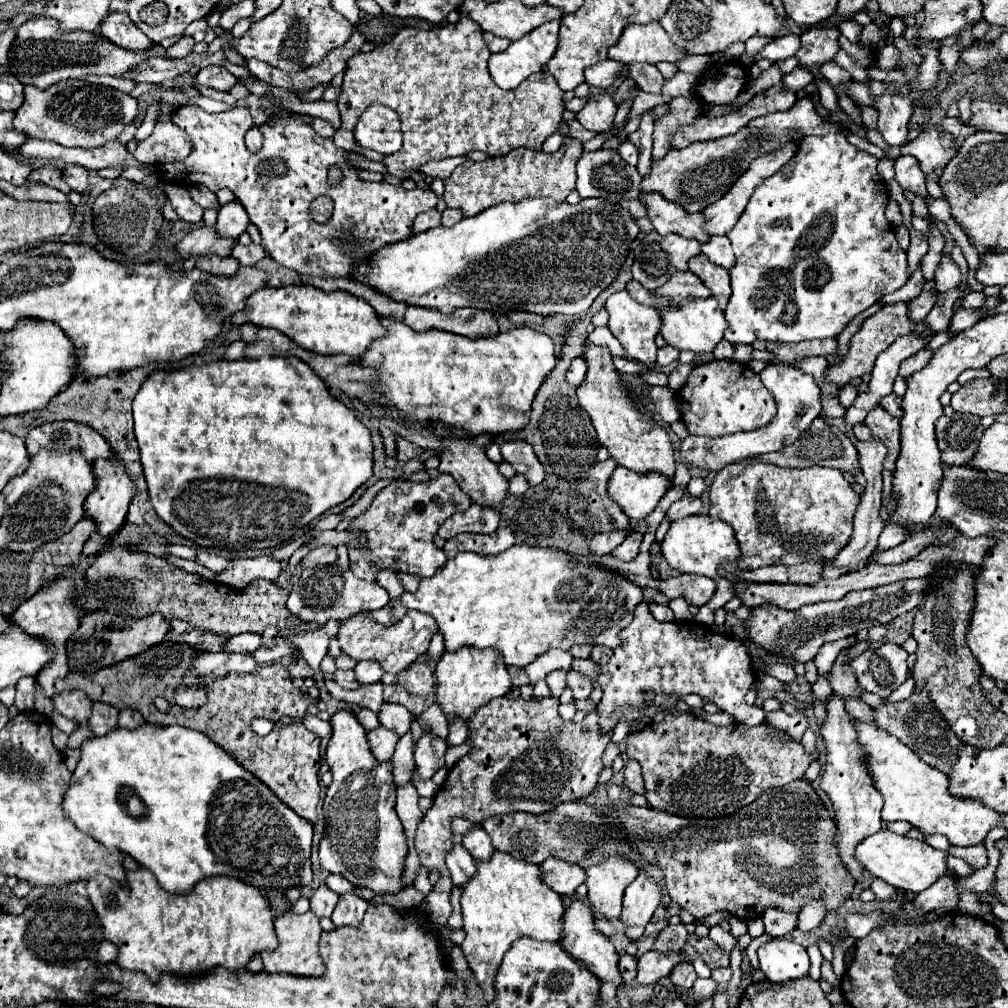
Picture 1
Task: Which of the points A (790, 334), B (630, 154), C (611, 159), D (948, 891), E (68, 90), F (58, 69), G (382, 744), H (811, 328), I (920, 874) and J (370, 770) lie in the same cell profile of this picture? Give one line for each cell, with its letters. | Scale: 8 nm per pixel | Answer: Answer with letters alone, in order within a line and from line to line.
A H
B
C
D
E
F
G
I
J

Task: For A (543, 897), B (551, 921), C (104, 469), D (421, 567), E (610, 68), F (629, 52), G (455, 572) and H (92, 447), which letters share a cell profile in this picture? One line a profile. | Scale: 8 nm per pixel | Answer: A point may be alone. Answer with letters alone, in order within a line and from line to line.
A B
C
D
E
F
G
H

